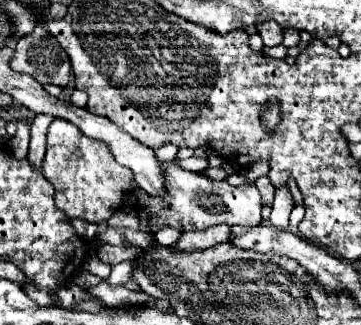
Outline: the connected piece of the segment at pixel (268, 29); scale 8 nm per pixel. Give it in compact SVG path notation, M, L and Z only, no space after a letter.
M267 19L267 21L259 23L257 29L259 29L259 35L263 37L263 43L267 47L275 47L275 45L283 43L283 29L273 19Z

